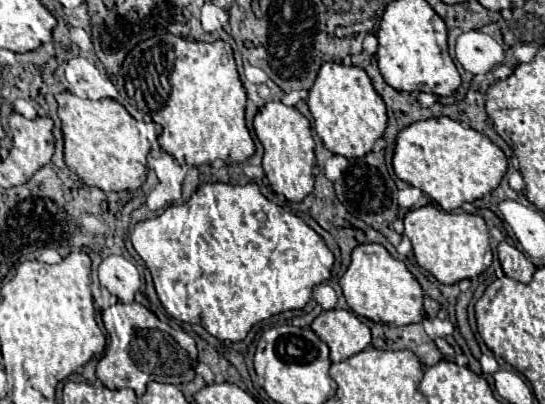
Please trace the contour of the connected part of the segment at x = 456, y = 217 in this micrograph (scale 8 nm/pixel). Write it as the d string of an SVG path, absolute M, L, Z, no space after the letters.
M422 206L410 210L404 216L404 234L412 242L414 256L422 268L434 274L442 284L456 284L464 278L482 274L492 264L492 248L486 222L474 214L442 212L434 206Z

